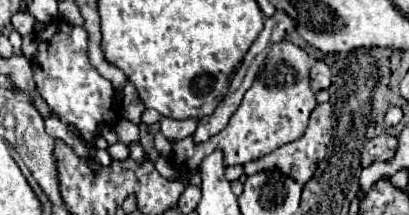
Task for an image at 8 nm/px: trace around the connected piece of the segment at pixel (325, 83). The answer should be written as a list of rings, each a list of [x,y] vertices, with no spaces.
[[[323,60],[313,62],[313,66],[311,66],[311,88],[315,92],[319,92],[323,88],[329,88],[329,84],[331,84],[331,70],[329,70],[329,66]]]

